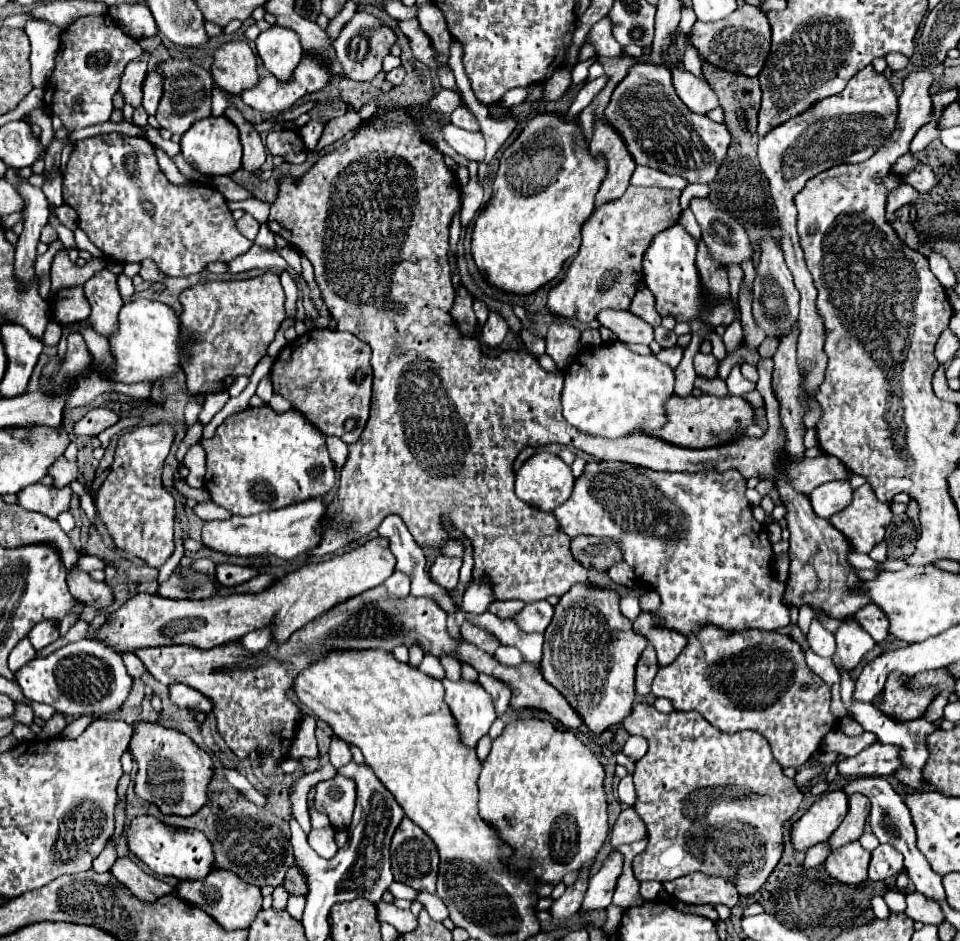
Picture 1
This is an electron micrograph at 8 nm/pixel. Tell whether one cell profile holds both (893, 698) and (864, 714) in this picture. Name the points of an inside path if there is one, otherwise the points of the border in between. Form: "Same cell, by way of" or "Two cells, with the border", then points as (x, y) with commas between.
Two cells, with the border (877, 704), (877, 708), (882, 713), (903, 722), (913, 721), (924, 716)

